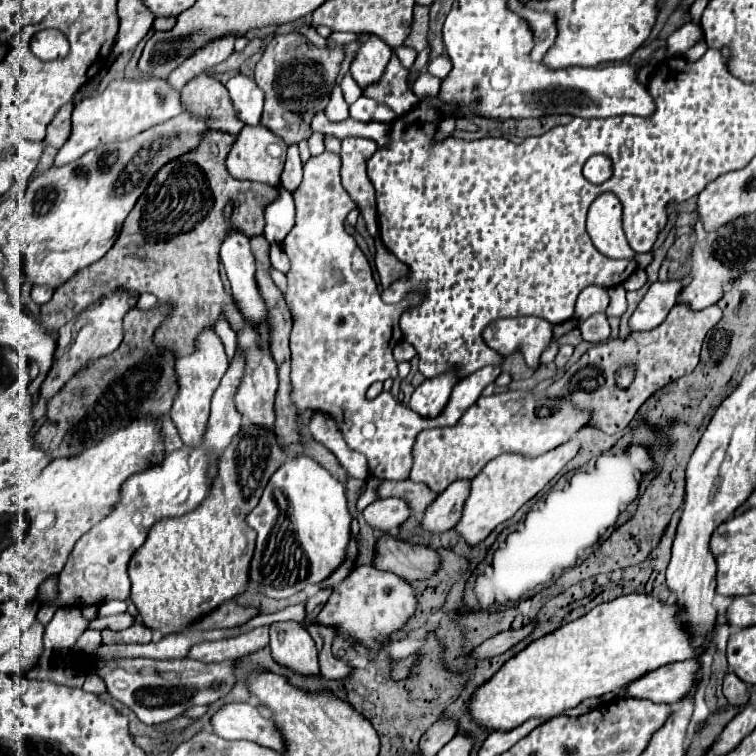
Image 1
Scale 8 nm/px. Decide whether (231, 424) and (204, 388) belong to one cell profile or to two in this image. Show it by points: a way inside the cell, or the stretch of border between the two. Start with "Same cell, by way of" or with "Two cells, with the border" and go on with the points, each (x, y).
Two cells, with the border (184, 446), (192, 448), (201, 446), (210, 417), (212, 398), (217, 387), (220, 385), (223, 375), (227, 372), (229, 361)

